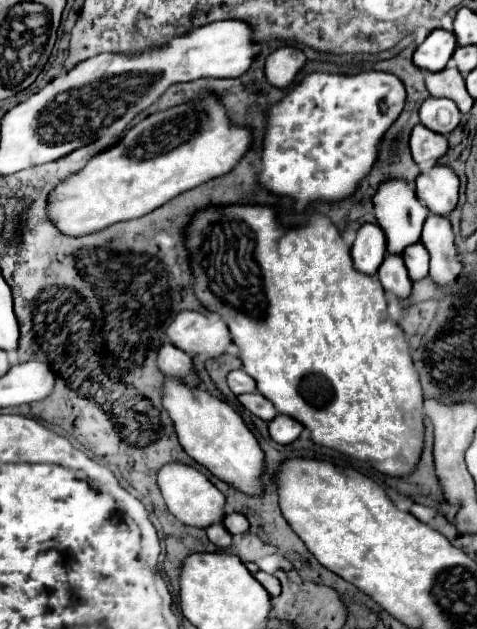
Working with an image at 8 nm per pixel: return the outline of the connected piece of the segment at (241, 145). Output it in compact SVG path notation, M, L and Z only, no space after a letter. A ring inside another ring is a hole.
M210 95L198 99L196 103L186 103L162 113L154 113L144 121L140 121L136 127L132 127L116 145L106 149L98 157L92 157L86 169L70 175L64 183L60 183L58 189L50 193L48 215L64 235L72 237L106 229L108 225L118 221L130 221L142 217L158 209L160 205L168 203L176 195L194 189L196 185L208 179L228 173L246 153L248 145L250 145L250 131L244 127L230 125L224 107L218 101L214 101Z

